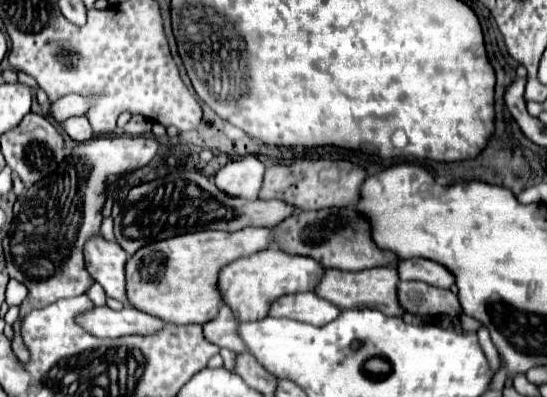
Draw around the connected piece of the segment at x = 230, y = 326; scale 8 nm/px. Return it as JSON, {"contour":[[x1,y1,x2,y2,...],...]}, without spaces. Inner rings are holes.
{"contour":[[221,305,219,315,203,325,203,335,207,335,207,341,211,341,213,345,227,347,235,353,247,351,247,347,243,345,243,341,237,335,237,325,239,323,233,317,231,309,227,309,227,305]]}

